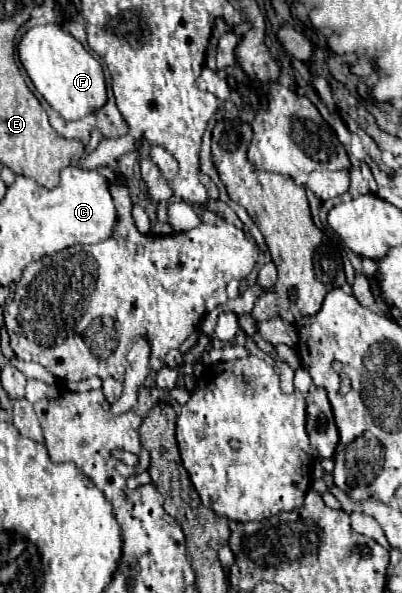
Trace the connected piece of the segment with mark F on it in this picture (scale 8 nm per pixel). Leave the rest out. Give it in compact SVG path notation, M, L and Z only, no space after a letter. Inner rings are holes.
M55 23L31 27L19 41L19 61L43 99L67 121L93 113L107 101L101 63L65 29Z

